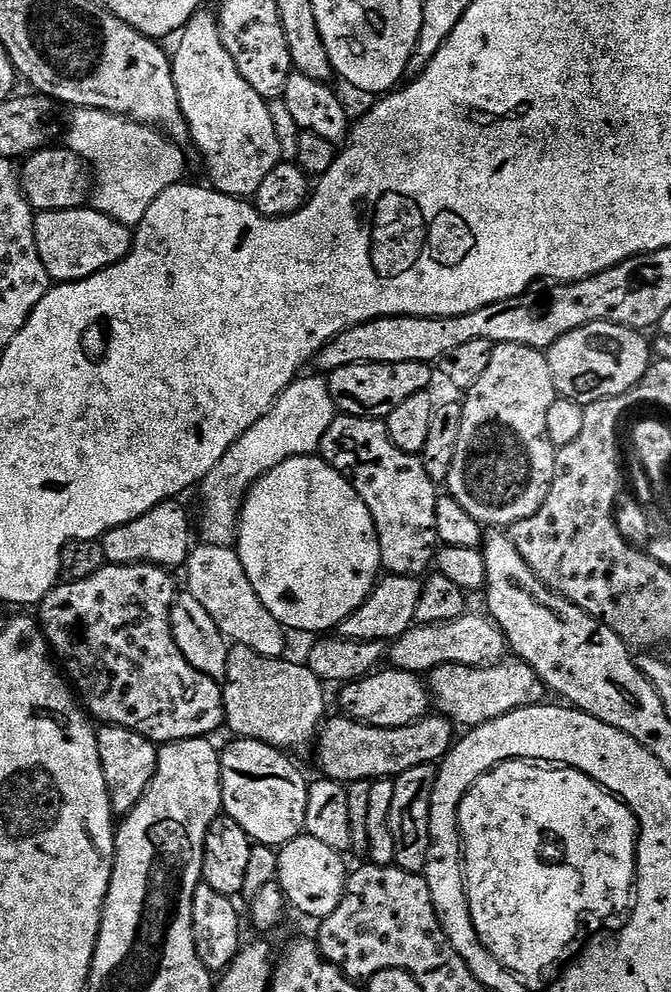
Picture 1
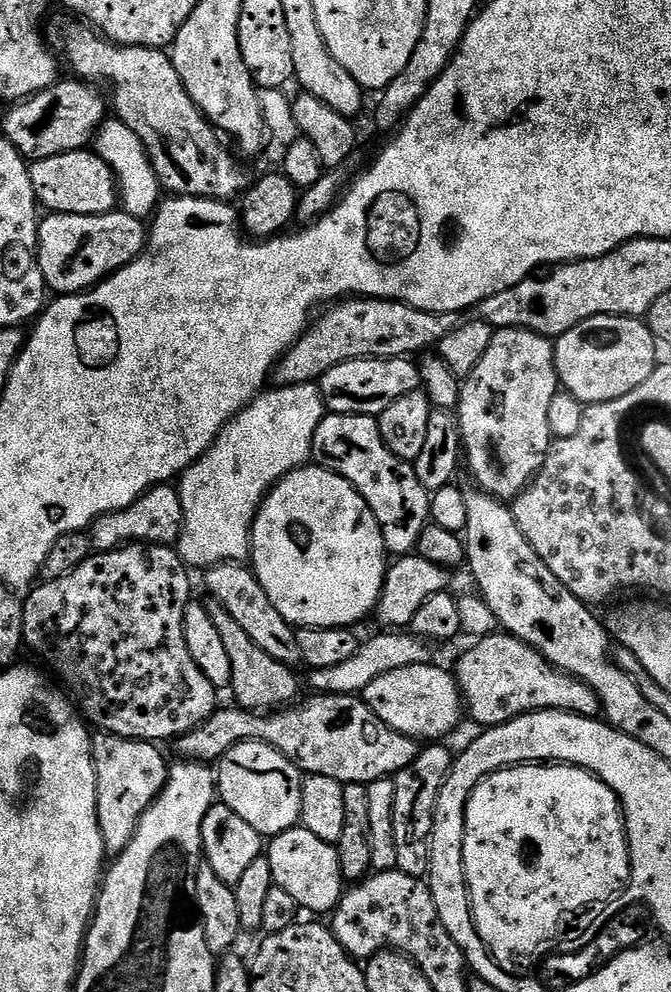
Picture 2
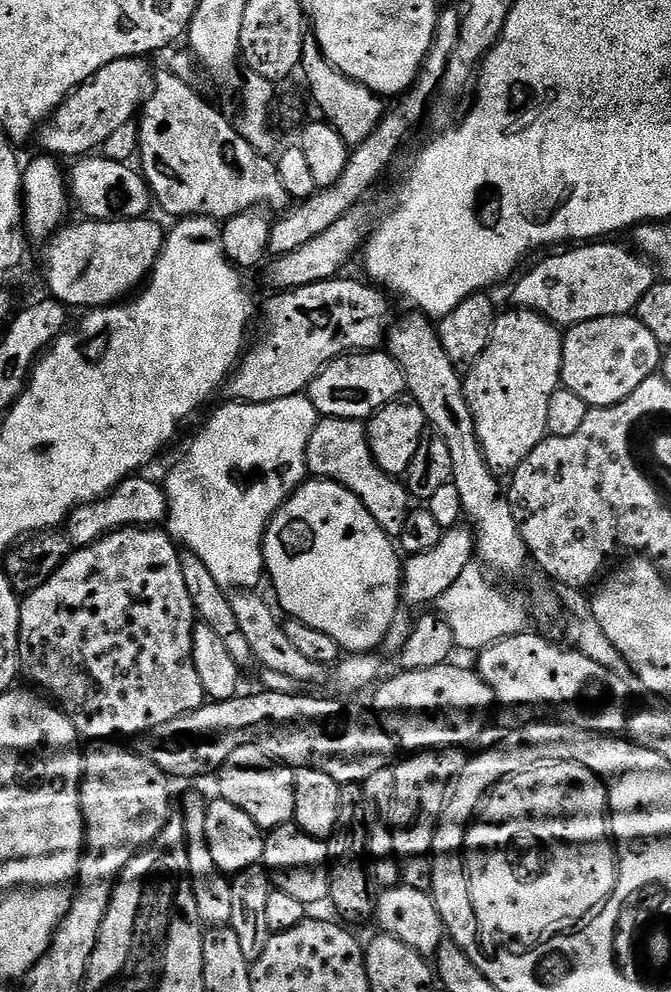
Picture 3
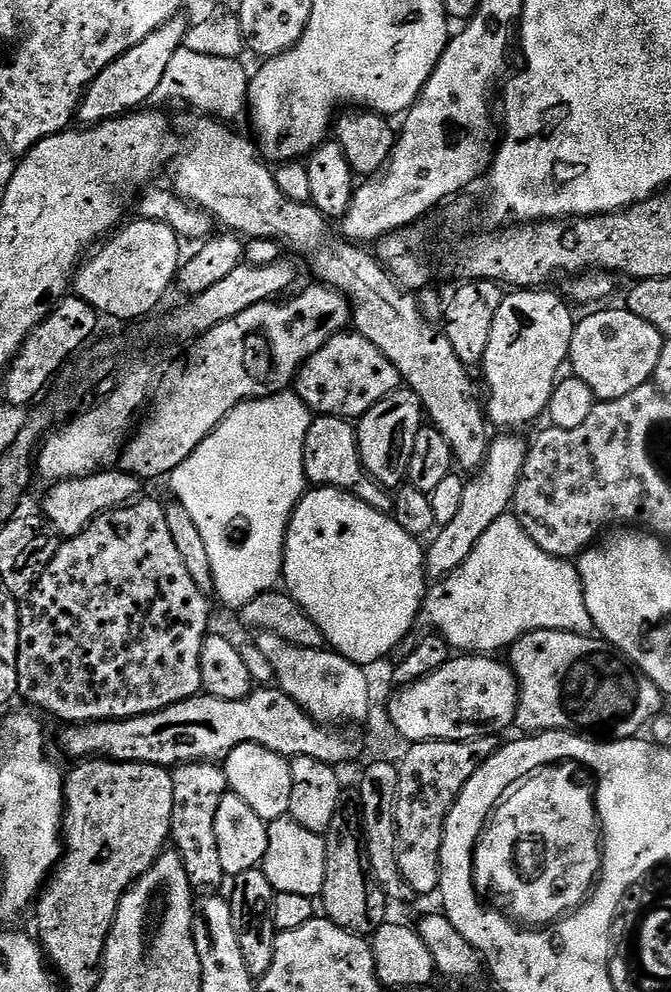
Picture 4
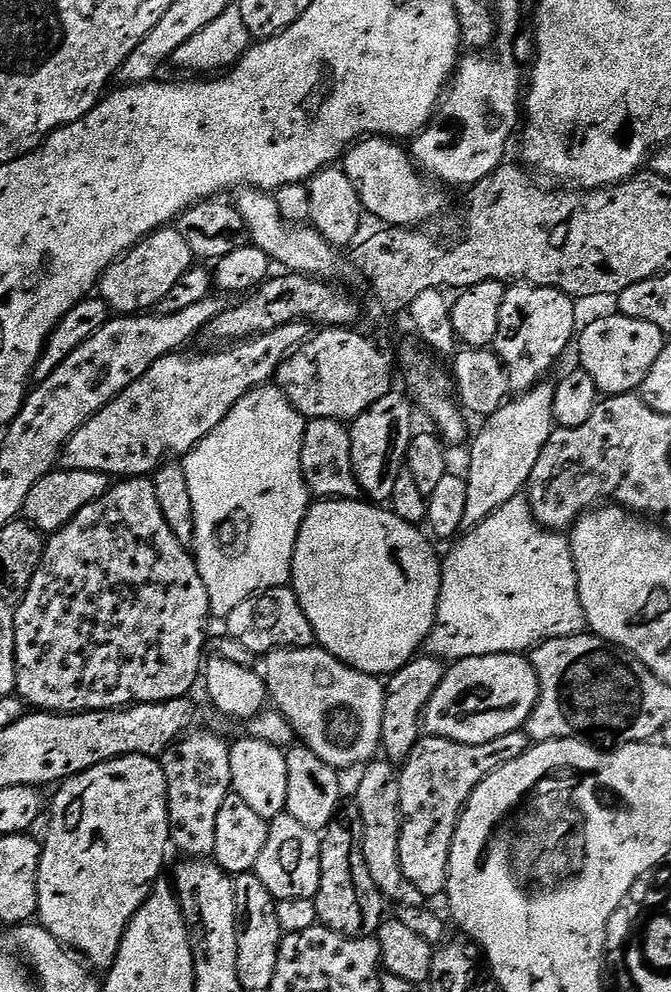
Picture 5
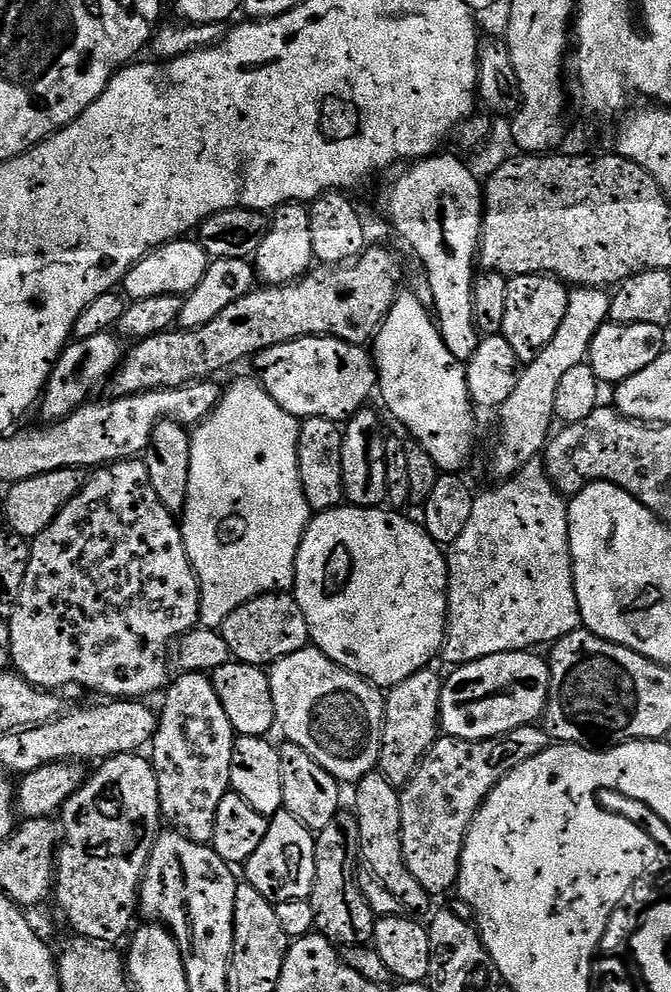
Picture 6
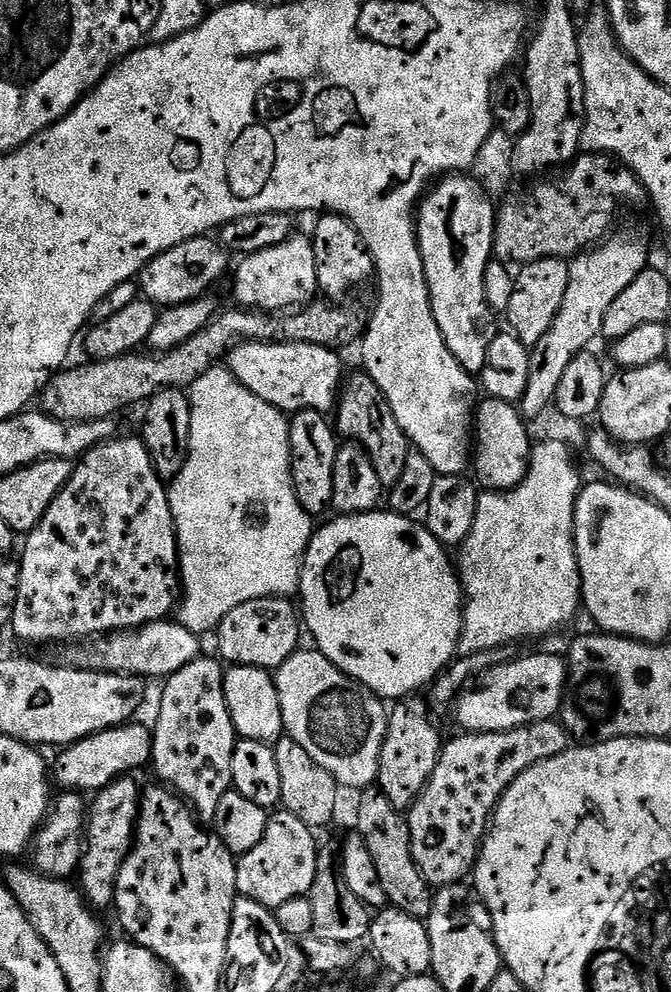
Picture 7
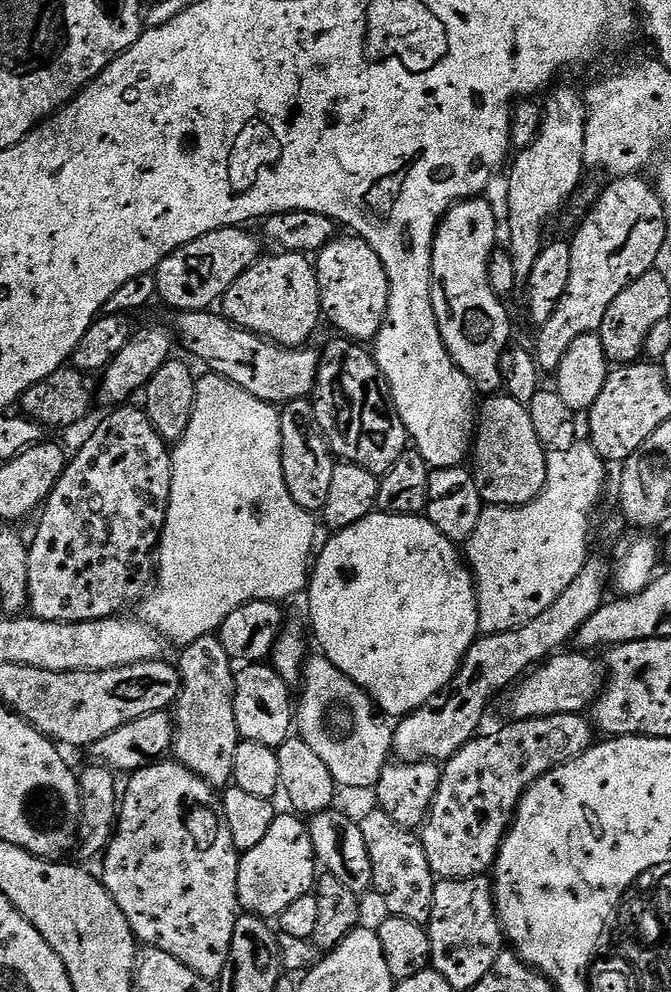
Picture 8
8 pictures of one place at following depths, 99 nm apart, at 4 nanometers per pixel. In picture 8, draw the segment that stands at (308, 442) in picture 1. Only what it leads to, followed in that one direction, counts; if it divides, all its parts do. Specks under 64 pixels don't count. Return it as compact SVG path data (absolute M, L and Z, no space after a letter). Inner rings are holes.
M204 374L196 382L196 401L190 418L190 426L186 434L171 449L172 454L172 499L168 501L168 513L164 529L160 535L158 549L158 571L154 576L154 587L144 597L138 611L142 620L154 631L163 633L166 641L177 646L194 642L203 636L213 635L238 606L251 600L274 600L285 602L291 596L305 591L310 583L310 565L314 560L316 544L316 524L313 513L302 510L294 498L290 498L290 490L286 490L286 482L282 474L282 430L280 429L280 413L277 405L267 404L265 400L254 398L246 390L231 384L226 378Z

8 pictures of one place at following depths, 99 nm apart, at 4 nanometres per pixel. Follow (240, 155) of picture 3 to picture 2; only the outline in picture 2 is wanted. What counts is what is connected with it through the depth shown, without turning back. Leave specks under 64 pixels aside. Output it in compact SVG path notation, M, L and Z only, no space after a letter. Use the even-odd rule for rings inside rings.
M63 14L64 16L56 16L52 21L47 21L46 24L46 43L53 53L57 57L62 58L68 63L68 68L73 77L79 78L84 82L99 82L101 85L104 84L116 84L116 89L113 90L112 96L110 92L110 104L114 109L115 119L122 121L126 126L130 126L130 130L134 130L134 134L138 134L138 138L142 142L142 146L146 150L146 154L150 158L150 162L154 166L156 171L156 177L160 179L161 189L165 193L171 194L172 196L205 196L207 200L222 200L225 202L231 201L231 196L239 197L241 193L247 189L250 183L250 176L244 173L244 168L239 164L238 161L232 157L232 152L223 144L221 133L218 129L207 119L203 113L200 112L198 105L196 105L190 98L190 94L184 88L182 78L178 78L178 70L174 70L172 65L172 57L167 51L158 48L135 48L134 46L117 46L108 39L107 36L101 34L93 25L85 22L83 19L77 18L72 14Z

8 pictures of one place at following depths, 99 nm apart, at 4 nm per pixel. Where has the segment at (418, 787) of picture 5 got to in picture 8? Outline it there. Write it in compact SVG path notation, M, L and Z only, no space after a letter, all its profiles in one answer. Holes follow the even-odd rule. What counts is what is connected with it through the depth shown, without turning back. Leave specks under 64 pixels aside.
M579 712L535 716L533 720L513 719L511 723L489 736L473 738L458 750L458 754L443 761L434 802L418 832L426 850L426 862L430 862L430 870L440 880L465 880L491 873L500 852L500 843L512 826L525 790L559 764L578 758L594 743L594 725L587 715Z

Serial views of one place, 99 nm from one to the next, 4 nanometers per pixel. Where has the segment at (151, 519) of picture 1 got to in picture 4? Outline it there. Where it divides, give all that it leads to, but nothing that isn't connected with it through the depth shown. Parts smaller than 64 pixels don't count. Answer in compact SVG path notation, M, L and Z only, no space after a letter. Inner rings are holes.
M101 470L89 476L73 476L70 480L55 481L54 486L44 496L42 515L52 523L52 527L61 538L77 536L98 518L115 508L133 503L141 495L142 481L129 472L119 470Z

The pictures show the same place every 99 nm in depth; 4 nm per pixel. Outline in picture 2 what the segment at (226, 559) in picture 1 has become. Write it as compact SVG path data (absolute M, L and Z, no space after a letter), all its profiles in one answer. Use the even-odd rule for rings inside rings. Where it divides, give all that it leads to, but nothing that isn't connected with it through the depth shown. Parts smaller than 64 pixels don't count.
M240 562L216 564L207 569L203 576L204 584L208 587L207 595L217 600L232 615L234 622L238 622L238 626L242 626L242 630L250 634L253 642L262 650L266 650L266 654L270 654L270 658L280 660L289 666L301 663L300 647L296 641L297 629L285 622L278 610L274 610L270 598L266 598L266 590L262 590L251 567Z

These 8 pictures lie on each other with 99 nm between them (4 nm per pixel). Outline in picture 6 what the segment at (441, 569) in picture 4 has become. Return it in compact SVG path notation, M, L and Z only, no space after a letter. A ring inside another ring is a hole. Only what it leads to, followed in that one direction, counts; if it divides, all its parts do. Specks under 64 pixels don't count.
M576 286L569 291L566 314L562 318L562 326L558 326L558 334L546 342L544 349L533 360L523 365L514 392L498 408L500 445L492 452L492 472L500 476L496 478L512 476L543 453L554 432L554 398L558 398L558 385L572 367L587 361L594 334L598 334L603 324L609 323L611 301L611 295L603 288Z

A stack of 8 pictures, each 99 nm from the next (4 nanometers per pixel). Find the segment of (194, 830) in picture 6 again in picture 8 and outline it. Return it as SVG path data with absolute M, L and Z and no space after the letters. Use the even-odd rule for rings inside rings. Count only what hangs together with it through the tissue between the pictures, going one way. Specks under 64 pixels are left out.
M219 635L203 636L183 645L184 652L178 659L180 693L174 705L174 756L182 765L198 774L213 788L220 790L233 783L234 754L242 739L238 722L234 718L234 694L236 693L236 672L234 662L226 654Z

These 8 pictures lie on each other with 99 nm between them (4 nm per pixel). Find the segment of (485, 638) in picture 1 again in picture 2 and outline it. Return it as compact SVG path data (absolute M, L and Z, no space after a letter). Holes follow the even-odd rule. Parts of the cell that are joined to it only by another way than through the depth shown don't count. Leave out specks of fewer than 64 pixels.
M380 630L377 636L365 639L361 643L359 652L354 654L347 662L341 662L338 666L329 668L311 669L306 676L306 684L316 694L327 694L329 696L355 696L363 694L366 686L374 682L374 678L382 678L382 674L390 674L390 670L402 670L410 666L427 664L433 659L432 652L427 643L419 636L413 636L404 630Z

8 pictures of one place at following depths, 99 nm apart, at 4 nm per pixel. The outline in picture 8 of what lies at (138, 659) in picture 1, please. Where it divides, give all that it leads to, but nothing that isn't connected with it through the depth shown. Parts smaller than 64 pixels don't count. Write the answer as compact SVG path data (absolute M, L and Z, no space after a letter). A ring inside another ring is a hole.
M120 406L107 413L108 417L92 432L92 437L76 452L76 457L67 461L62 478L54 486L42 511L39 513L40 525L36 528L36 537L28 544L28 607L33 617L46 622L86 623L91 620L119 617L133 604L139 605L148 595L154 584L154 557L160 547L160 535L166 522L168 501L172 499L172 454L169 445L154 430L147 411L140 412L133 406Z

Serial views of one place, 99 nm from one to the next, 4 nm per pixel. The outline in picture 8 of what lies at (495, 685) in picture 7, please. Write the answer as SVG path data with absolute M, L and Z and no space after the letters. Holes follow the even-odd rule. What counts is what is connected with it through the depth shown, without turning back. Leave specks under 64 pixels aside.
M580 650L565 651L563 654L553 655L551 658L543 661L535 670L527 673L511 689L510 695L507 697L508 708L513 713L511 714L518 720L533 720L535 716L553 716L559 712L579 712L591 709L596 703L596 699L600 697L600 693L604 690L605 673L591 660L591 655L585 654Z

